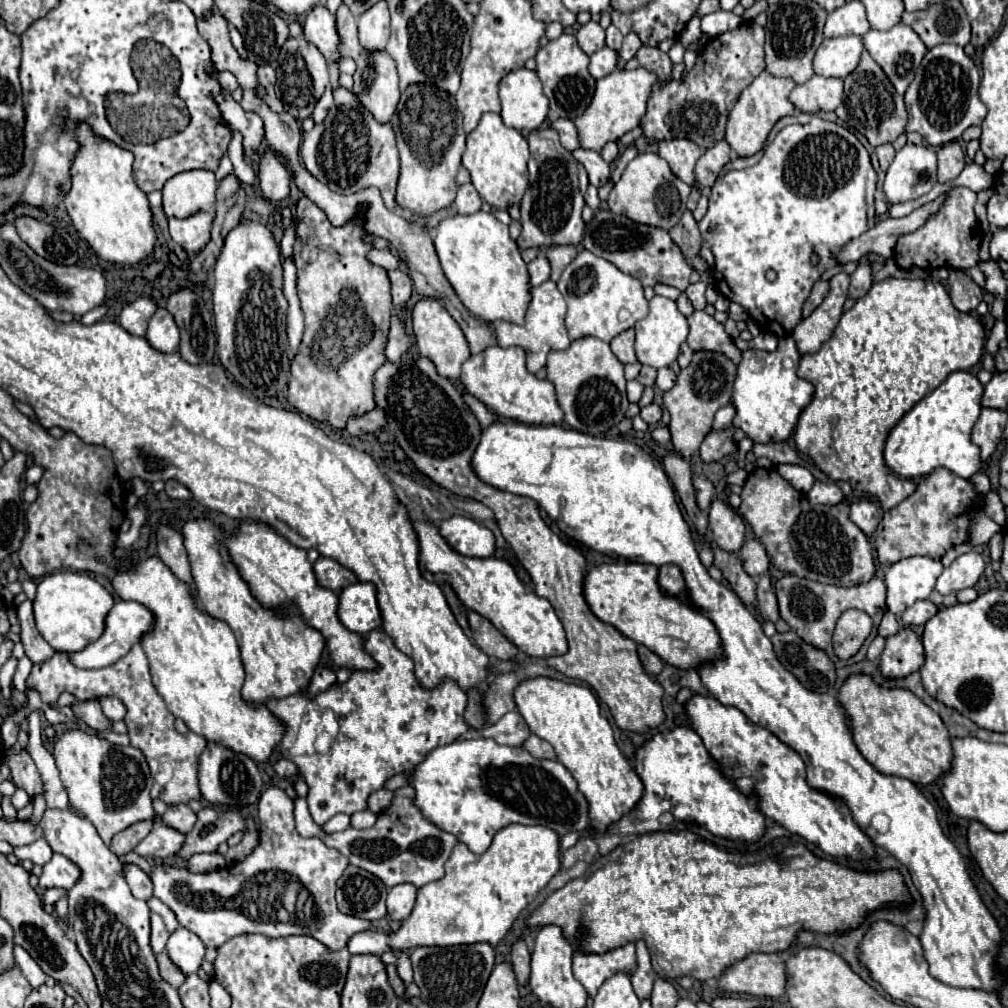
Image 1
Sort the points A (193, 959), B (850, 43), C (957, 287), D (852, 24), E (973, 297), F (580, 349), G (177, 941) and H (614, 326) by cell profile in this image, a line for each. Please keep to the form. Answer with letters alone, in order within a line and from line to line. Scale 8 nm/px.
A G
B
C E
D
F
H

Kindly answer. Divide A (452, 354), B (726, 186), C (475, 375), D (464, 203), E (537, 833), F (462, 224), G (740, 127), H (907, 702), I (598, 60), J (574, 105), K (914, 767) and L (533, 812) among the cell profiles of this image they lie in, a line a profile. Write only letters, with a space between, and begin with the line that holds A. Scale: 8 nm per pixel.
A
B
C
D
E
F
G
H K
I
J
L

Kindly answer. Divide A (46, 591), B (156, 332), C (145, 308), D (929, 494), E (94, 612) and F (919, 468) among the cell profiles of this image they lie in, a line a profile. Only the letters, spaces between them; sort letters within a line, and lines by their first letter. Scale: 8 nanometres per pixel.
A E
B
C
D
F

